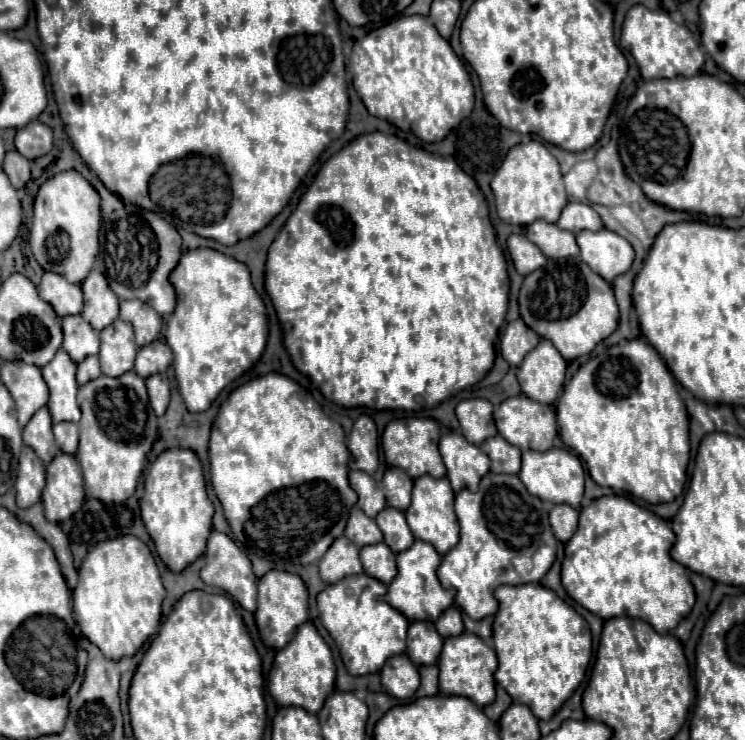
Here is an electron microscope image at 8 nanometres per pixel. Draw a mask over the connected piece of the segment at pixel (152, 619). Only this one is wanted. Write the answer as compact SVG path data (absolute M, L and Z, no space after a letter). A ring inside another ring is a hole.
M121 536L93 545L93 550L85 556L79 568L79 586L73 590L75 620L81 632L103 652L107 660L119 660L123 656L133 656L143 642L157 634L161 620L161 604L165 598L165 588L151 550L135 536Z

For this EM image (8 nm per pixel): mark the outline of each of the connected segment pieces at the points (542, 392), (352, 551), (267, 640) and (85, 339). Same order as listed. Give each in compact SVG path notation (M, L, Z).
M541 340L517 370L517 380L525 396L541 404L553 404L565 382L567 360L549 342Z
M345 536L337 538L337 542L333 542L327 554L319 560L319 572L325 584L335 584L345 576L361 574L363 566L359 560L359 548L353 546Z
M271 570L267 572L261 580L259 580L259 600L257 600L257 612L255 612L255 620L257 620L257 628L259 628L259 636L263 640L263 644L267 644L269 648L281 650L285 648L291 638L295 636L297 628L307 622L309 618L309 608L307 608L307 586L303 584L303 580L297 574L289 574L289 572L281 572L281 570Z
M81 316L63 318L63 350L73 358L73 362L81 362L87 356L97 354L99 350L99 334L85 322Z

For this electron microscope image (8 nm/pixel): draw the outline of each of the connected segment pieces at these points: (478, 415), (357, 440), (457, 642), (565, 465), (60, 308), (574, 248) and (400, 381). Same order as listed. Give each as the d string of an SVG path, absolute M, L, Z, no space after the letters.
M483 398L463 400L457 404L457 420L461 424L461 434L473 444L481 444L487 438L497 436L497 426L493 420L493 404Z
M359 416L353 424L351 436L349 436L349 450L353 454L353 460L349 462L351 470L363 470L367 474L375 474L379 466L379 434L377 426L369 416Z
M463 632L457 638L447 638L439 658L439 690L447 696L465 696L479 708L489 706L495 700L495 674L497 656L479 636Z
M551 448L547 452L535 452L527 450L523 452L523 464L519 470L521 482L525 482L525 488L529 494L541 498L543 502L551 504L567 504L573 508L581 506L583 490L585 490L585 470L581 460L563 448Z
M45 272L39 284L39 296L53 306L57 316L79 314L83 310L83 294L79 284L71 284L61 274Z
M535 220L533 224L527 226L525 236L539 246L539 250L547 256L547 258L569 258L569 256L577 256L579 254L579 246L575 240L573 232L561 230L555 224L543 222L543 220Z
M373 132L363 134L341 148L329 158L309 190L301 196L297 208L289 216L273 240L267 256L265 290L277 310L277 316L285 328L285 348L299 372L309 376L319 386L323 396L345 408L373 408L373 410L423 410L435 408L447 400L455 390L477 384L491 370L495 362L495 338L507 314L509 302L509 276L503 250L497 244L495 230L489 220L489 208L477 182L465 174L453 158L429 154L403 142L397 136Z

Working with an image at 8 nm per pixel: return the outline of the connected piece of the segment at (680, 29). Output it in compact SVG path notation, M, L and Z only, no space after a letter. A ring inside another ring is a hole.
M643 4L633 6L623 22L623 32L619 40L621 48L629 50L641 70L643 80L653 78L675 78L677 74L693 76L703 70L705 52L693 38L691 30L683 24L677 24L665 10L649 10Z

